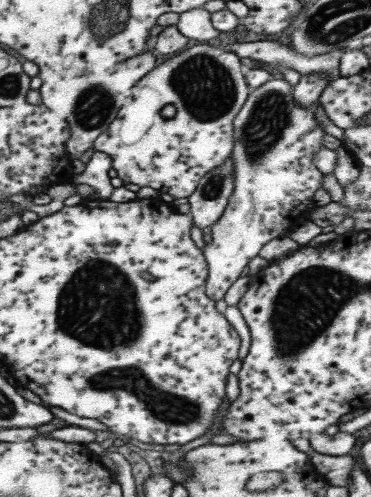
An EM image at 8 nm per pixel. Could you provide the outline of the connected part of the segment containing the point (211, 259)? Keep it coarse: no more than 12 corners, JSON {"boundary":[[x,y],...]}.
{"boundary":[[291,87],[233,118],[233,191],[201,249],[223,298],[315,205],[325,131]]}

